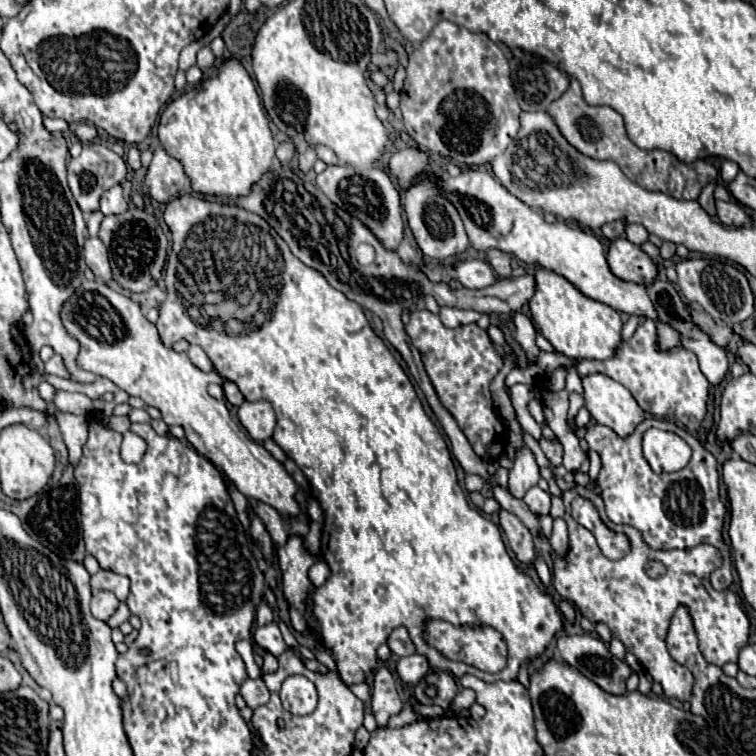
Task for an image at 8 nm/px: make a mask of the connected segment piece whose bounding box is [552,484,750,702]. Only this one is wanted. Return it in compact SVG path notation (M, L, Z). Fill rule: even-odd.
M594 484L590 488L574 488L564 492L564 506L566 506L566 524L570 532L570 550L564 558L552 552L554 560L554 588L556 592L570 600L582 616L592 622L606 622L612 636L618 638L628 652L632 652L642 668L664 688L664 696L670 700L688 700L694 686L692 672L672 660L666 650L666 632L670 624L670 612L676 610L678 604L686 604L690 608L696 634L698 634L698 647L702 650L706 662L724 666L726 662L736 662L738 652L748 644L750 622L740 603L739 597L730 589L723 590L723 598L712 598L706 588L710 586L710 572L722 564L720 550L710 544L698 544L690 550L652 550L644 540L642 534L632 526L618 526L610 522L604 512L604 502L594 492ZM574 498L590 500L602 518L602 522L612 528L614 532L624 532L630 538L632 550L618 562L608 560L590 530L580 526L570 516L570 504Z

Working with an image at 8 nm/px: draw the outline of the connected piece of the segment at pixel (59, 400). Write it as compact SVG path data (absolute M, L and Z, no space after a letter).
M56 390L54 396L54 406L62 412L72 412L72 414L86 414L92 410L92 400L86 394L76 394L76 392L64 392Z

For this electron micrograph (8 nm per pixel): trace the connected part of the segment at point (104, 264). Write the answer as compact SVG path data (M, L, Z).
M88 238L86 240L84 256L86 256L88 268L94 272L96 278L102 278L104 282L108 282L112 278L112 270L110 270L110 262L108 262L108 250L100 242L100 238Z

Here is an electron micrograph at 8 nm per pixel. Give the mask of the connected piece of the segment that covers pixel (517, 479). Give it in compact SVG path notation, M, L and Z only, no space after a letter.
M528 448L518 450L514 468L510 470L510 482L508 482L510 494L514 494L514 498L524 498L526 490L536 486L538 480L540 480L540 472L532 452Z

